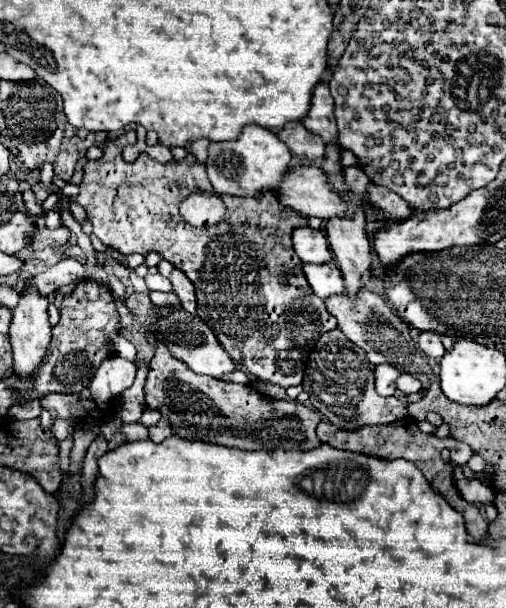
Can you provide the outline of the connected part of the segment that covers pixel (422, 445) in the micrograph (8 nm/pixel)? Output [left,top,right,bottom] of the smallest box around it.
[318,416,488,540]

